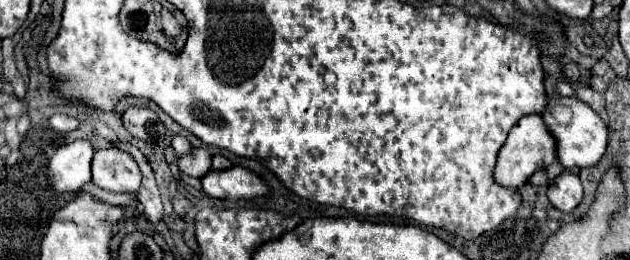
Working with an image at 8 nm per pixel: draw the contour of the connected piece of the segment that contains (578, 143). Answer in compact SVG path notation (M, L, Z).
M551 97L549 105L541 113L541 119L545 121L545 127L549 129L549 133L555 137L557 159L565 169L577 171L577 169L591 167L605 153L607 125L587 103L583 103L575 97Z

